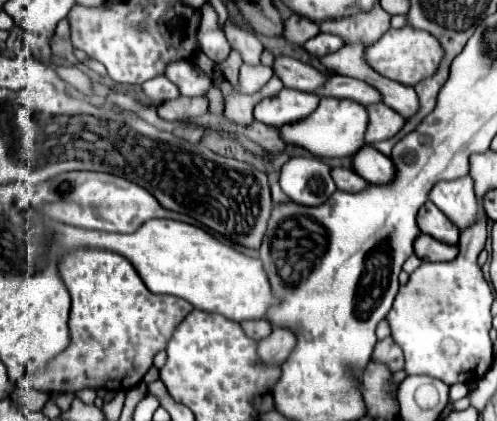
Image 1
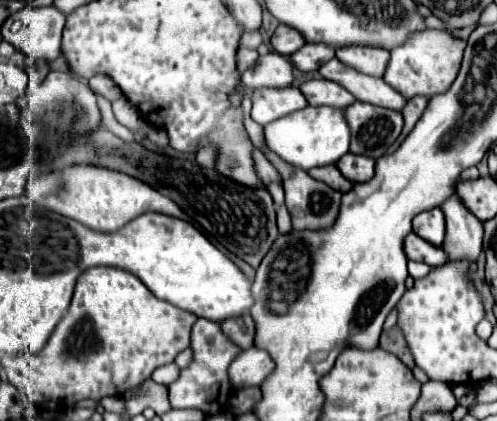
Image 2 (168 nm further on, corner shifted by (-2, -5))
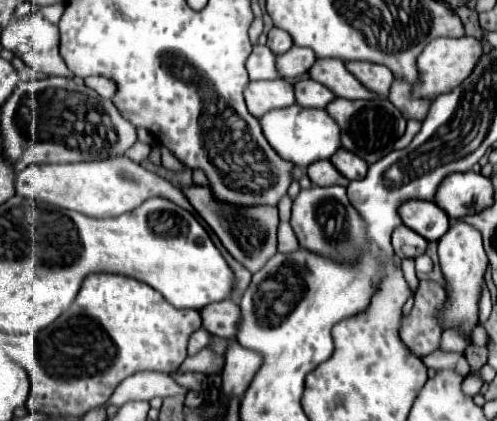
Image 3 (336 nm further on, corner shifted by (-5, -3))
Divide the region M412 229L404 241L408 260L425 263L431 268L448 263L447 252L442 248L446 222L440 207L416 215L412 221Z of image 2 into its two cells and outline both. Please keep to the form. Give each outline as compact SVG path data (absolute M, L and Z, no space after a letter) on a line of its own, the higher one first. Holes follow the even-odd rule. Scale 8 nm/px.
M440 207L423 211L416 215L412 221L413 233L421 239L442 247L446 235L446 222Z
M411 232L404 241L404 249L407 259L430 265L431 268L448 263L447 252L442 247L435 246Z

